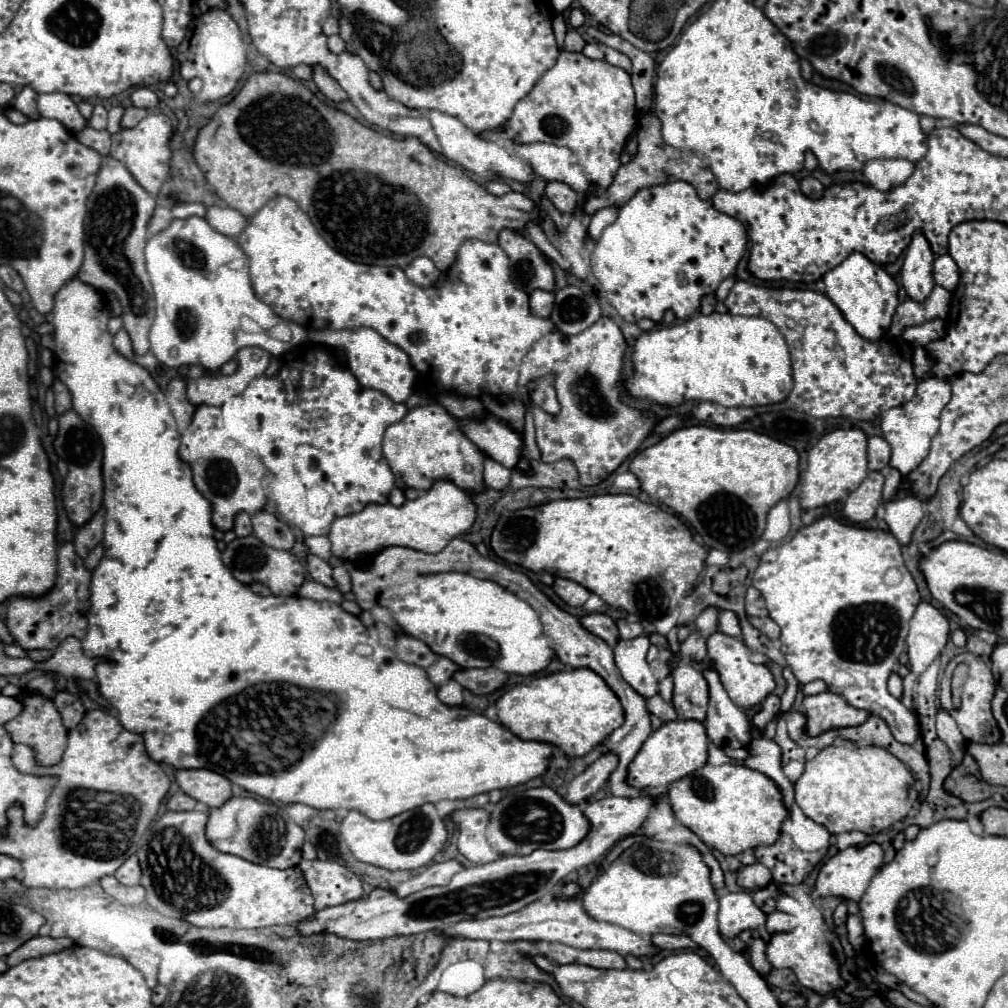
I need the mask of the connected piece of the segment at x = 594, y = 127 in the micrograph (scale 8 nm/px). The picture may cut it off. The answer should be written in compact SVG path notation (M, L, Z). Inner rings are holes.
M561 51L557 63L515 105L503 129L483 131L481 137L507 147L537 141L565 145L577 153L589 181L607 189L621 165L619 155L635 123L635 93L631 77L623 69L601 59L589 59L583 53Z

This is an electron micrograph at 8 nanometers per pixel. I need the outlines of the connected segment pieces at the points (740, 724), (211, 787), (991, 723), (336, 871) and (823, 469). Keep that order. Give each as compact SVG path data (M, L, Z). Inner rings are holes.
M708 664L703 672L709 683L709 711L707 711L707 735L719 745L731 759L747 757L747 743L751 741L751 725L743 709L739 709L719 683L719 675ZM723 739L727 745L723 745Z
M183 769L175 773L175 779L183 793L207 807L219 807L233 797L231 783L223 775L207 769Z
M963 653L963 661L969 665L969 675L967 675L967 681L963 685L963 695L961 695L961 709L953 711L953 719L957 721L963 737L969 741L969 743L987 743L987 745L993 745L993 743L999 743L1001 741L1001 731L999 731L999 725L997 721L993 719L993 713L991 713L991 699L995 695L995 679L993 679L993 673L991 673L991 667L977 655L971 655L971 653Z
M303 859L299 863L299 869L303 871L303 877L313 893L317 911L363 897L363 887L359 877L351 869L339 863L321 861L321 859L313 861Z
M835 429L809 451L809 463L801 477L801 507L813 509L845 499L867 477L867 435L863 429Z

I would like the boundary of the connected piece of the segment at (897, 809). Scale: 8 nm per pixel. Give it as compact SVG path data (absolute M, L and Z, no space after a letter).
M855 743L831 745L819 751L819 755L805 763L805 771L795 783L795 801L801 811L815 823L827 827L833 835L843 831L863 831L867 835L881 833L907 817L911 809L911 789L915 785L913 773L891 753L879 747L859 747Z

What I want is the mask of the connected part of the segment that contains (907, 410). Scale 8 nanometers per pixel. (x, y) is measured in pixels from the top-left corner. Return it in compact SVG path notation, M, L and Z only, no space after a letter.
M929 377L917 385L917 393L907 405L893 407L883 415L881 431L883 431L883 437L887 439L887 443L891 445L891 463L889 465L899 469L903 473L903 477L909 471L913 471L929 453L931 439L935 437L935 433L939 429L941 411L945 409L949 399L951 399L951 381L943 379L943 377Z

